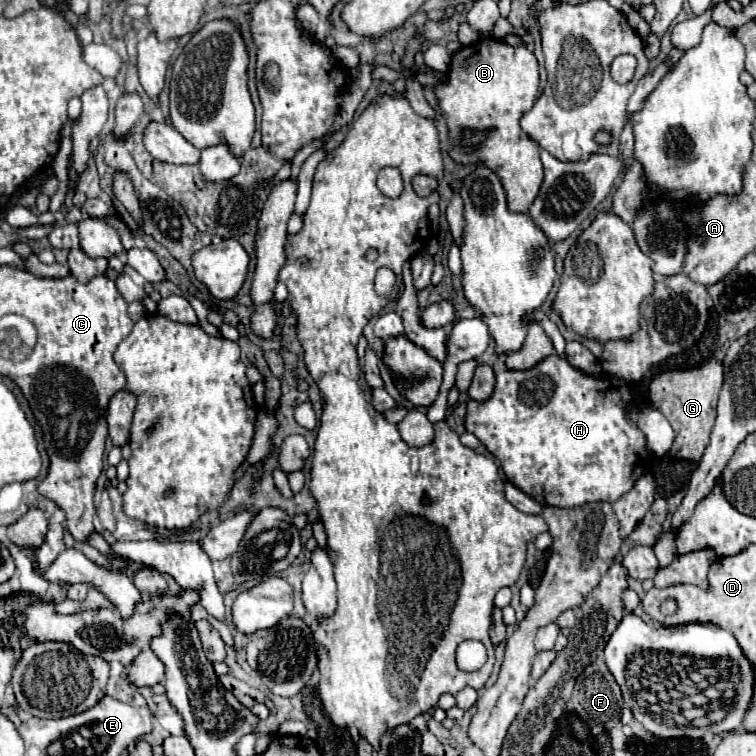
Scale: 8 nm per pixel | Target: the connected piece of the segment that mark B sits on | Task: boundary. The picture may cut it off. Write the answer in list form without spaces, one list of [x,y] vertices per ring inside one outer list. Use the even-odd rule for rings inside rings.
[[[491,37],[481,39],[481,47],[471,45],[471,47],[463,47],[461,51],[457,51],[453,55],[453,63],[447,73],[447,83],[445,85],[437,83],[437,91],[435,91],[441,111],[447,115],[449,135],[453,141],[451,157],[459,163],[483,161],[487,167],[495,169],[495,173],[501,179],[503,189],[507,193],[507,207],[511,213],[525,213],[529,209],[531,201],[537,197],[539,185],[543,183],[543,165],[539,159],[539,145],[531,137],[527,137],[519,127],[521,115],[533,107],[537,93],[539,93],[539,63],[537,63],[535,55],[527,47],[511,47],[511,45],[491,39]],[[465,129],[471,129],[471,131],[487,129],[489,131],[489,135],[483,139],[479,149],[473,153],[465,153],[465,149],[463,149],[463,131]]]

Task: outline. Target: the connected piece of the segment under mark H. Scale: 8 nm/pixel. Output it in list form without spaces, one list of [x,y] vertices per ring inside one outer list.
[[[549,355],[529,371],[507,369],[499,373],[495,391],[487,401],[467,403],[465,427],[491,455],[501,459],[503,473],[523,493],[541,505],[575,509],[583,503],[617,501],[649,471],[653,455],[645,447],[643,433],[627,419],[629,405],[633,405],[631,391],[615,391],[613,377],[585,375],[573,369],[563,357]]]

